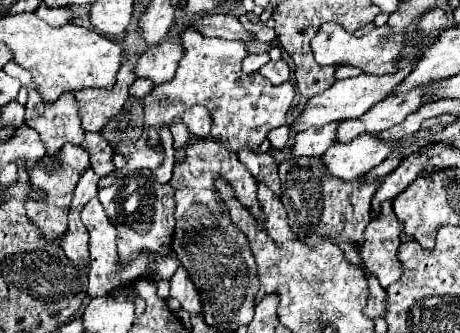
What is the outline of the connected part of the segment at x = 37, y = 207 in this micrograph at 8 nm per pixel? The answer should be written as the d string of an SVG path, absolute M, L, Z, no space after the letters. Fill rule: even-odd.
M66 144L62 148L62 152L58 154L58 164L56 164L56 172L48 172L48 170L40 170L38 166L30 168L30 184L32 188L42 188L46 190L48 194L48 200L46 202L40 202L40 200L28 200L26 202L26 212L28 212L28 218L34 222L34 226L38 226L46 236L46 242L56 242L58 238L62 238L66 232L68 232L68 210L70 210L70 202L72 202L72 196L74 196L74 188L80 180L80 176L90 168L90 156L84 148L80 146L72 146L72 144Z

